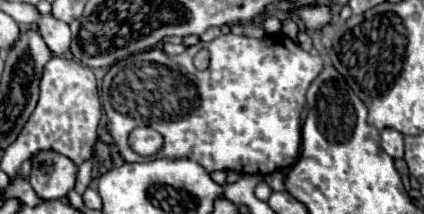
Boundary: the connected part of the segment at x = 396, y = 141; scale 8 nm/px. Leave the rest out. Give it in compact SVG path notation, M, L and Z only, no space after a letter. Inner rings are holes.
M385 128L381 132L381 148L391 158L403 158L403 134L393 128Z

